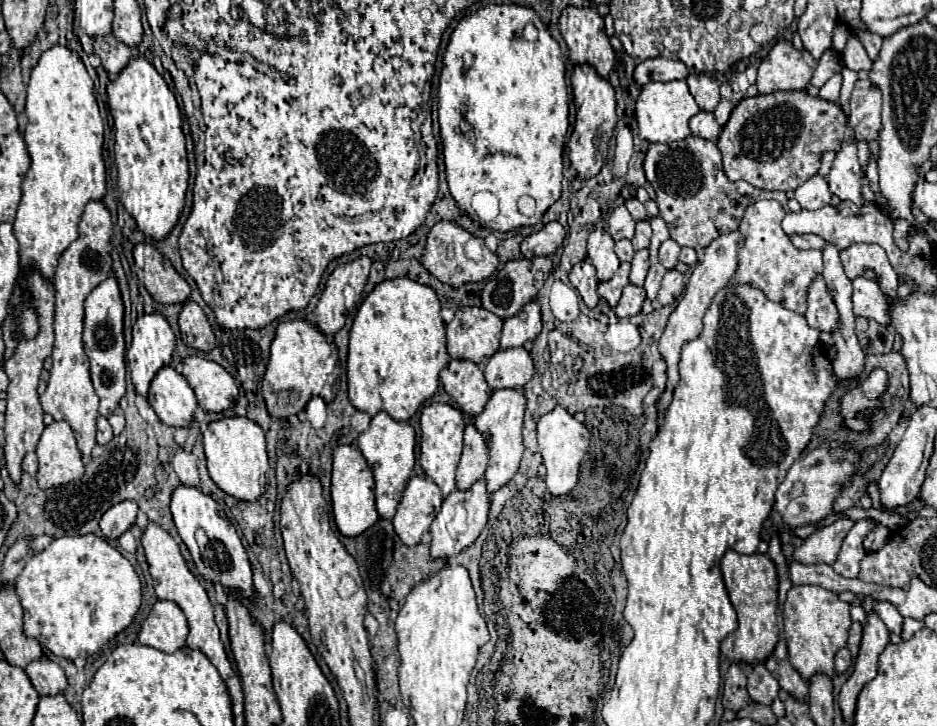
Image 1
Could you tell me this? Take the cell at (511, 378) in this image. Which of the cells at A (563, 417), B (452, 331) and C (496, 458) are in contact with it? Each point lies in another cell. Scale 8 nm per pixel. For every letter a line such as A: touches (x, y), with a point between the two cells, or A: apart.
A: apart
B: touches (489, 356)
C: touches (508, 388)

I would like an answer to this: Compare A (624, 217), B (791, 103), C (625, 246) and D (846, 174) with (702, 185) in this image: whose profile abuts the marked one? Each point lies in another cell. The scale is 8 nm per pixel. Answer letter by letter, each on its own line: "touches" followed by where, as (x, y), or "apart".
A: apart
B: touches (725, 172)
C: apart
D: apart

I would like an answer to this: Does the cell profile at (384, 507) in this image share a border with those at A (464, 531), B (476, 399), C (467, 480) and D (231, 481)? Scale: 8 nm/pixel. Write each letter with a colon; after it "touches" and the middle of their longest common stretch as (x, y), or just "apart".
A: apart
B: apart
C: apart
D: apart

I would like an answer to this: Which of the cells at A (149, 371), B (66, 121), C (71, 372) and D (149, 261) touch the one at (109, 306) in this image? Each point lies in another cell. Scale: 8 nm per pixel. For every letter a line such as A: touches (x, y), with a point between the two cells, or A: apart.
A: touches (125, 358)
B: apart
C: touches (83, 344)
D: apart

